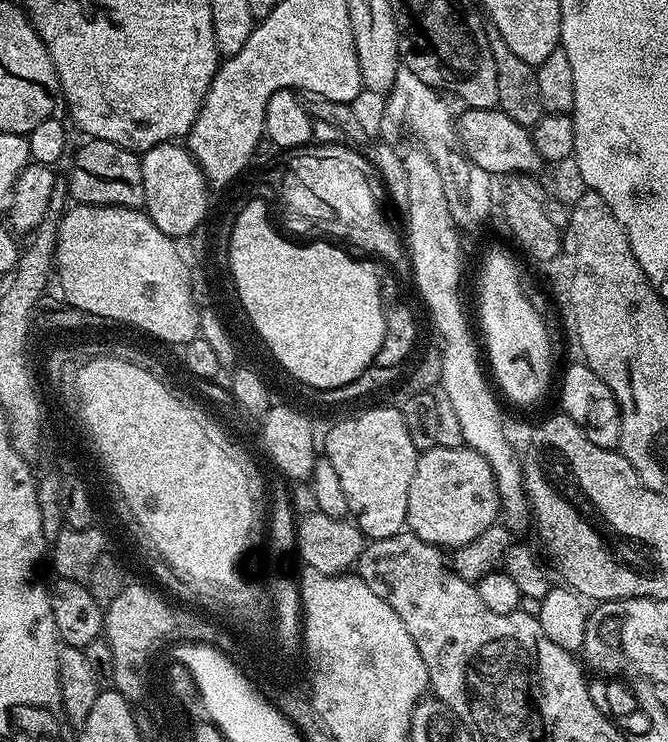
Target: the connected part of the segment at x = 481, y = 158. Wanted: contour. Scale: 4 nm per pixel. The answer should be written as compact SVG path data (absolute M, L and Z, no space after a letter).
M468 108L457 119L457 132L460 136L461 147L476 166L488 173L501 176L513 174L534 174L544 161L534 146L532 133L499 108Z

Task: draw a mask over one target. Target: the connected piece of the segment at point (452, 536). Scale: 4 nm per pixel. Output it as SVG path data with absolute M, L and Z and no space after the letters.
M467 446L462 448L435 447L419 453L414 466L414 478L410 478L410 494L406 498L407 531L412 532L422 542L430 542L441 550L455 550L466 542L471 542L482 534L482 530L493 527L497 523L496 515L501 515L500 495L494 478L494 470L490 470L490 462Z

